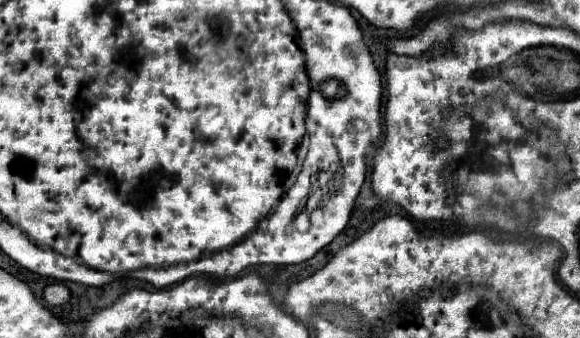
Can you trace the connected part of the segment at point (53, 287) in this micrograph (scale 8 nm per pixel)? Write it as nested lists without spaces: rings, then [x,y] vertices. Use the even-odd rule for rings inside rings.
[[[48,284],[42,292],[42,298],[50,304],[50,306],[62,306],[70,300],[70,290],[64,284]]]

